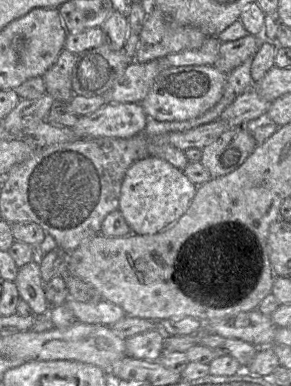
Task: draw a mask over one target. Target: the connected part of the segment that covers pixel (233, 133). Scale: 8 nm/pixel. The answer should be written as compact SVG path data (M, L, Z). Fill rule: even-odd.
M246 126L231 128L202 148L201 164L211 177L236 170L256 148L256 141Z

